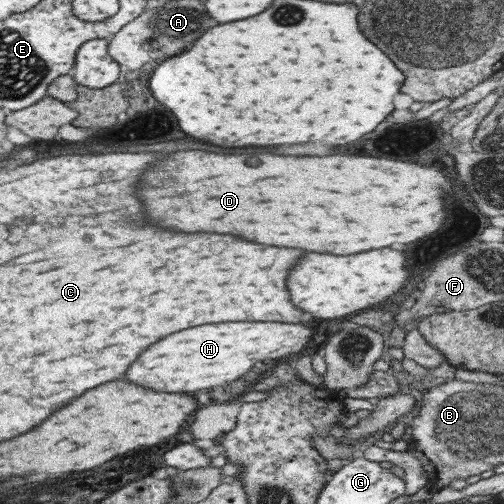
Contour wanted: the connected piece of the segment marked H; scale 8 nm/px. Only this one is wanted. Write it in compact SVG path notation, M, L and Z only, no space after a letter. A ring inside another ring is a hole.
M219 322L193 326L151 344L143 356L127 368L125 376L133 384L163 392L193 392L223 386L249 372L257 360L283 360L291 354L297 355L309 342L311 332L313 330L303 324L283 322Z

